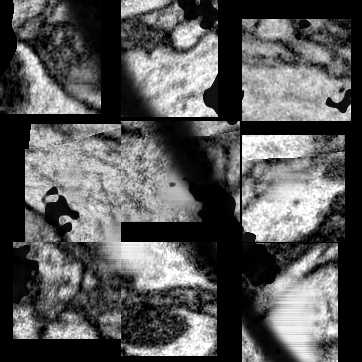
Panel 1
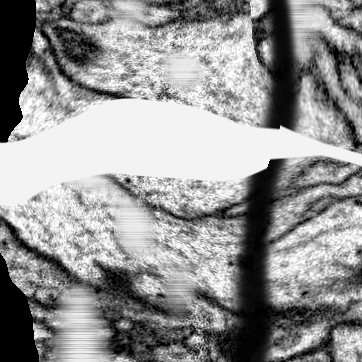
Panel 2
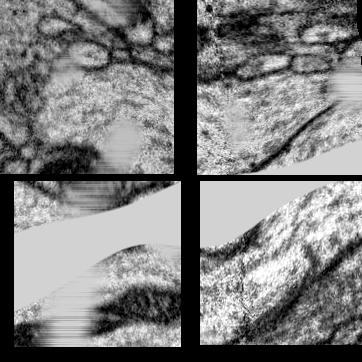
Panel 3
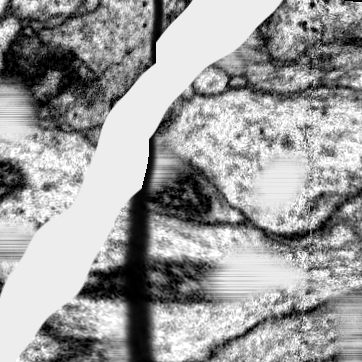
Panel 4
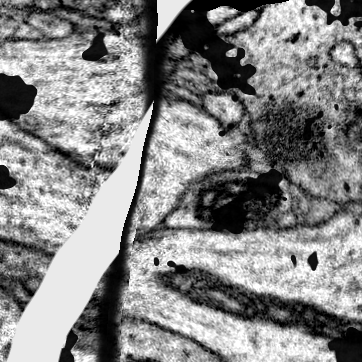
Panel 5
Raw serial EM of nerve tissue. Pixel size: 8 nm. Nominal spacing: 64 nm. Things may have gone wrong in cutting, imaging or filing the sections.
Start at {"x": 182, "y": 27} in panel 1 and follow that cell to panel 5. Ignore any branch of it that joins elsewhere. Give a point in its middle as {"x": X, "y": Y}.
{"x": 228, "y": 110}

